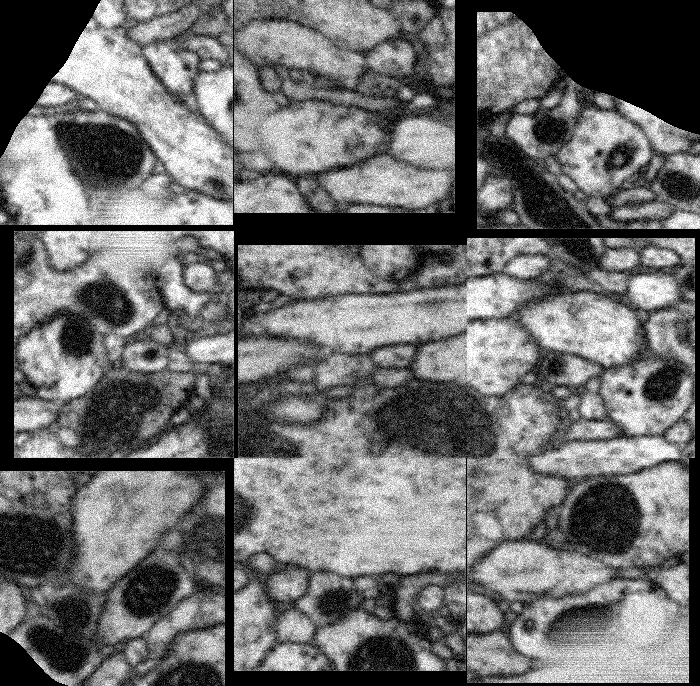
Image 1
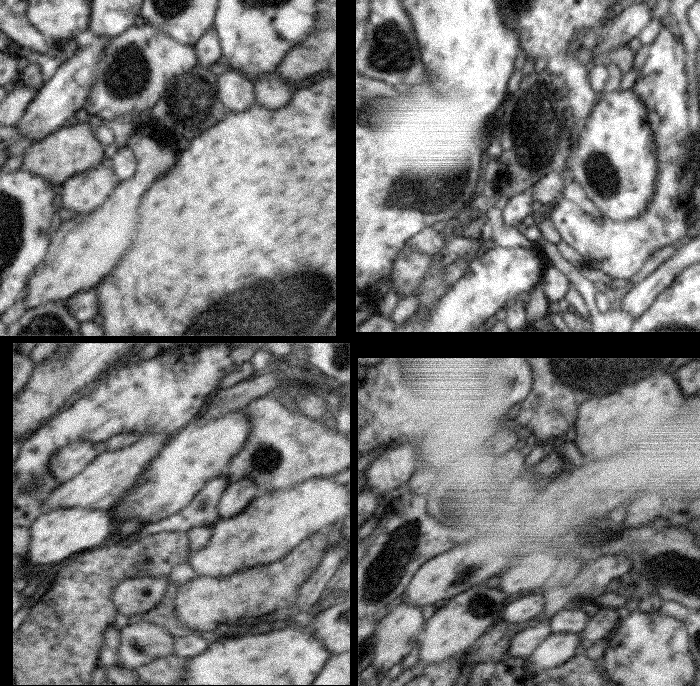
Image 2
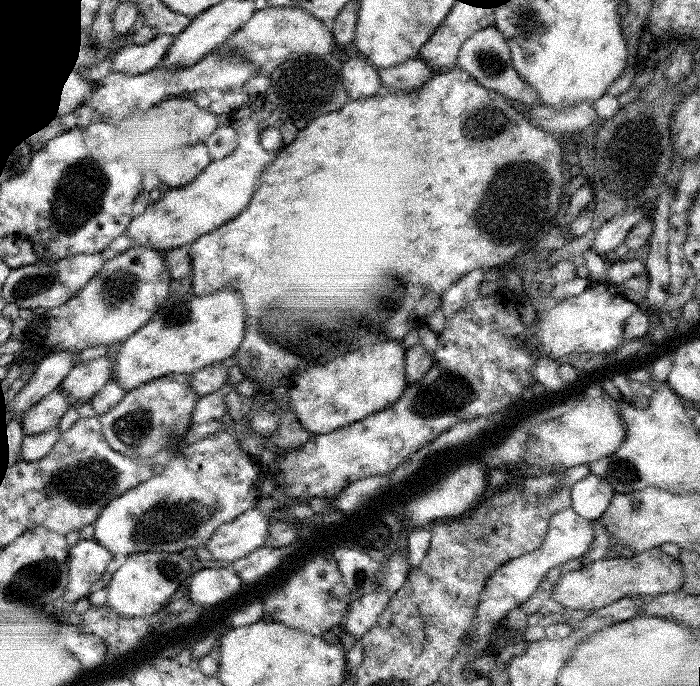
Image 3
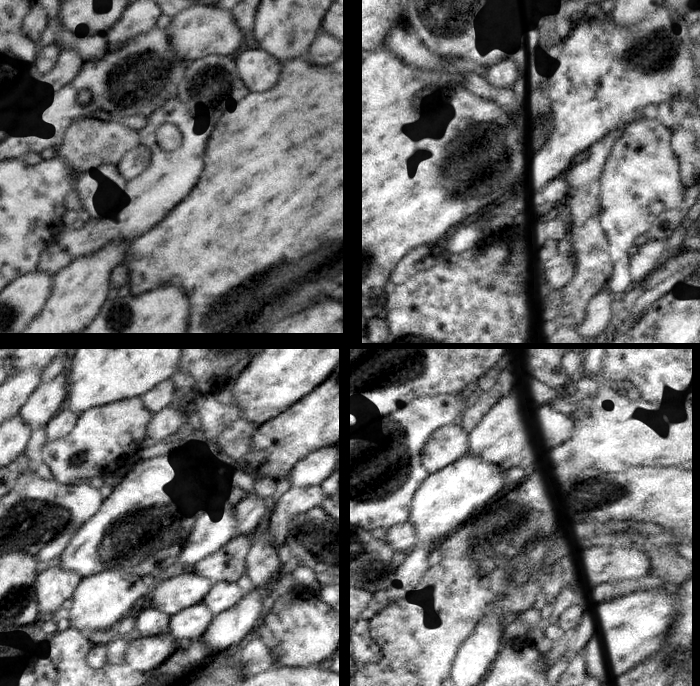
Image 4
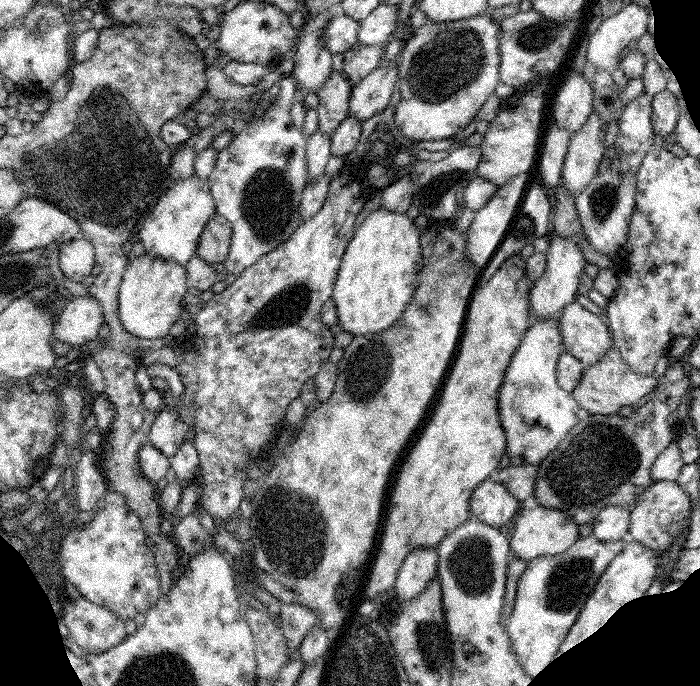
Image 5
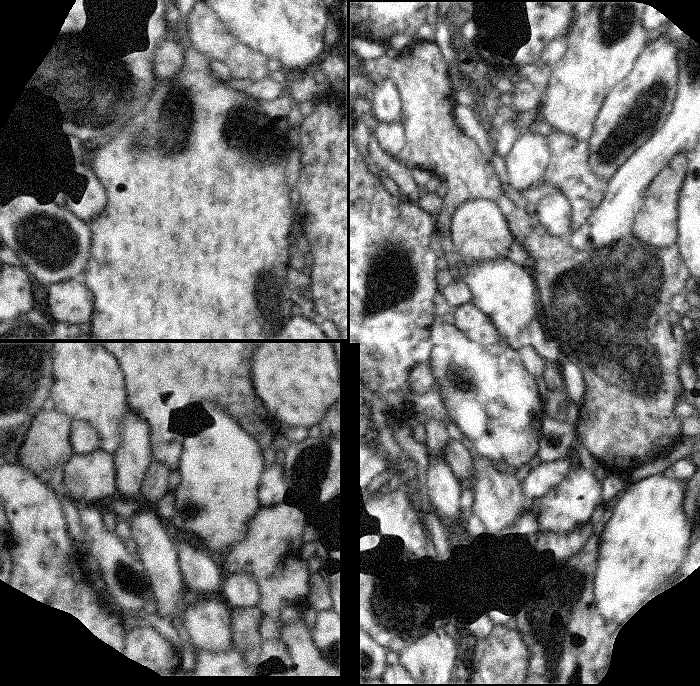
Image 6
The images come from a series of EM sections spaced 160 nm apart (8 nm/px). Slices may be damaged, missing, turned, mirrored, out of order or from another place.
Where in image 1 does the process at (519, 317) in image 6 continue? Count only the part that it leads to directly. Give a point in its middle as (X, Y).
(417, 138)

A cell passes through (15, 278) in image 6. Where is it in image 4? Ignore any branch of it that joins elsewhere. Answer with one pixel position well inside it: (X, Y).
(200, 30)

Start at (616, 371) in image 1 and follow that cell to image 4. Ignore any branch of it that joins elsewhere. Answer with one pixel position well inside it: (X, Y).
(107, 437)

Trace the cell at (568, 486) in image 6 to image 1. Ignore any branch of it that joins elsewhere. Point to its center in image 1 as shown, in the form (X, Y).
(607, 147)

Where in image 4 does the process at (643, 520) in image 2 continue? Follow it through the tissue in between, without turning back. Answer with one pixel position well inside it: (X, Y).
(315, 469)

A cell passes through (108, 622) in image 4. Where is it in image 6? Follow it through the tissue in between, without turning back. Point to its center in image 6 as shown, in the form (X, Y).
(432, 660)

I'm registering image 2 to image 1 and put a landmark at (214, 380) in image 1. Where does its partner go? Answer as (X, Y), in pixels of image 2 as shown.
(488, 206)

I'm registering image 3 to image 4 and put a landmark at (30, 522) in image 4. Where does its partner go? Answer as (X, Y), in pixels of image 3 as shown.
(77, 474)

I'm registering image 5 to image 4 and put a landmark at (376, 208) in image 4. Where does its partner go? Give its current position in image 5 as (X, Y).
(378, 426)

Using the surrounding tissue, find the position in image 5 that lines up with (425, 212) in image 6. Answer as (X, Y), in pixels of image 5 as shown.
(173, 361)

